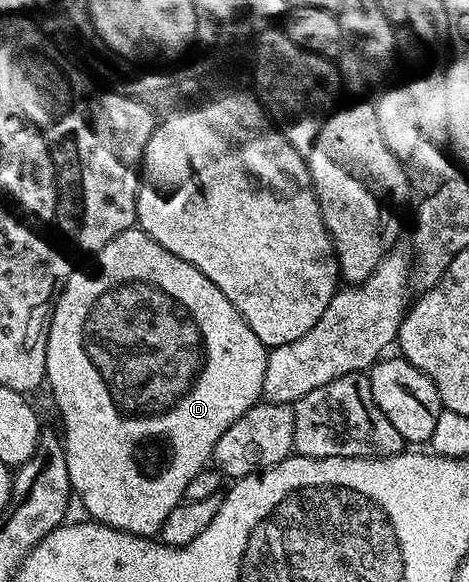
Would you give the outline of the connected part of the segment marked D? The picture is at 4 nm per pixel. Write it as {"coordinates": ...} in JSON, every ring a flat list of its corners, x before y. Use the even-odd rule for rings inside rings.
{"coordinates":[[133,227,122,231,122,235,110,239,106,247,94,254,93,261,96,262,89,269,73,269,64,284,64,290,56,300,46,343,46,385,47,388,52,388,56,409,64,420,62,440,66,467,75,496,80,496,80,501,88,512,85,514,93,521,132,533,136,537,152,537,159,534,160,528,166,523,166,515,170,515,170,511,174,511,174,507,184,501,184,492,190,479,194,479,194,475,198,475,198,471,202,471,212,461,214,447,218,439,222,439,226,427,230,427,234,419,241,417,251,405,261,400,268,349,260,342,258,335,250,331,246,319,242,319,234,303,230,303,230,299,226,299,226,295,222,295,222,291,218,291,218,287,214,287,214,283,210,283,210,279,206,279,206,275,202,275,198,267,166,251,166,247,150,239,150,235,143,229]]}

